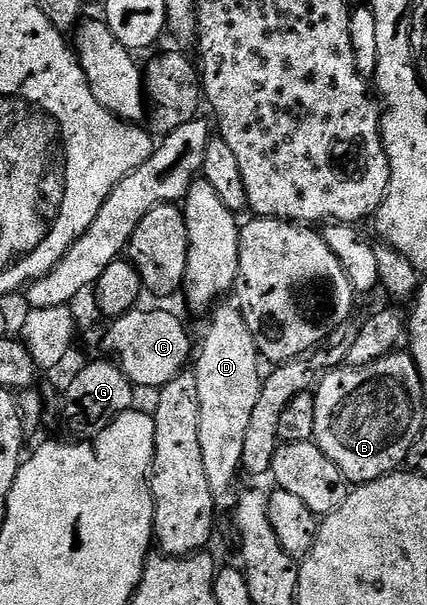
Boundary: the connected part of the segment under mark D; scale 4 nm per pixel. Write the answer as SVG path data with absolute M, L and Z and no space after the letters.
M219 304L212 312L212 323L202 345L198 351L194 372L198 379L199 399L199 438L201 440L202 463L206 472L206 479L210 484L210 495L214 498L216 510L219 514L227 514L236 508L237 489L234 483L240 475L243 440L246 439L247 424L250 423L251 412L258 401L263 385L262 372L260 373L260 356L257 345L250 329L246 326L245 317L241 315L235 305Z

